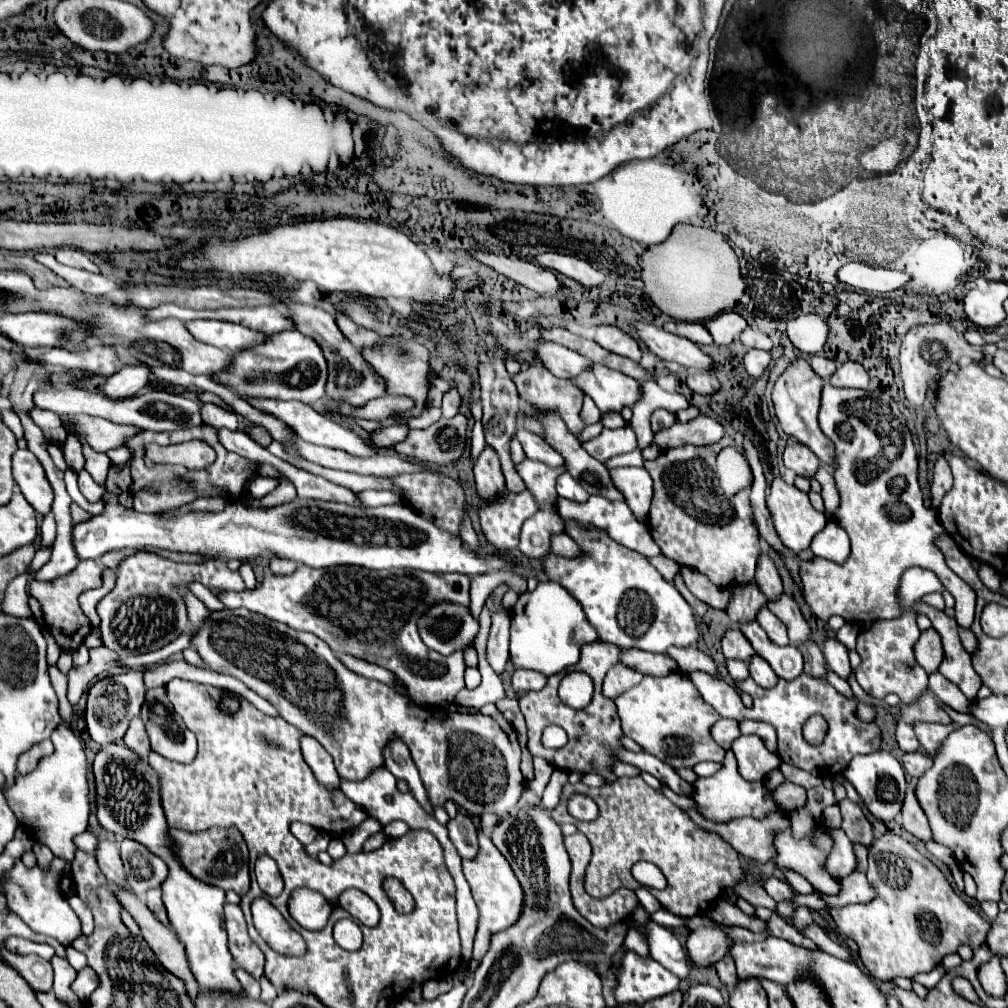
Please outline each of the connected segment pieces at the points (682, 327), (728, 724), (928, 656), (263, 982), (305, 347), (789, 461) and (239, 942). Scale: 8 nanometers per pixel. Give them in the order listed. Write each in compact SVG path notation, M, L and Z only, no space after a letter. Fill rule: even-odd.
M670 320L664 324L664 330L684 336L688 340L692 340L694 344L712 344L712 336L706 330L706 326L702 322L680 322L680 320Z
M722 718L720 722L716 722L716 726L712 726L712 736L716 742L720 742L720 746L728 750L732 742L740 736L740 722L732 718Z
M928 628L920 634L918 642L914 644L914 656L916 656L916 662L928 674L940 666L940 662L942 662L942 640L934 628Z
M262 976L262 978L260 978L260 986L262 986L262 994L260 994L260 998L262 998L264 1002L272 1002L272 1000L276 998L278 990L272 986L272 982L268 982L268 978L266 978L266 976Z
M288 330L272 334L268 342L244 350L240 356L234 356L234 362L228 372L214 376L214 380L228 384L240 396L264 396L280 400L300 400L314 404L326 394L328 364L322 348L310 336L300 334L298 330Z
M800 442L788 444L782 460L784 460L786 468L794 470L798 476L804 476L804 478L812 478L818 470L816 454L812 454L812 450Z
M224 904L224 926L228 932L228 948L236 966L244 968L254 978L260 978L264 974L264 954L248 936L246 922L238 904Z

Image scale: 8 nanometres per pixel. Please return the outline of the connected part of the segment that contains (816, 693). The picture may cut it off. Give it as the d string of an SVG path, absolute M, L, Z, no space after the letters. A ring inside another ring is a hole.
M802 672L800 678L794 678L794 680L780 678L774 688L762 688L752 678L746 678L746 680L736 682L736 688L740 692L748 692L752 696L752 700L754 700L752 720L768 722L774 726L774 730L778 734L778 756L786 764L808 770L820 778L834 778L848 768L848 762L856 754L870 754L870 752L880 750L882 732L876 726L876 722L858 720L858 716L856 716L858 700L842 696L824 678L816 678L816 676ZM814 714L824 716L824 720L828 722L828 734L820 746L810 746L802 738L802 726Z

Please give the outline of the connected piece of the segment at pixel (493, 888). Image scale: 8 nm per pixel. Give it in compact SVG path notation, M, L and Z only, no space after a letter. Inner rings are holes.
M478 830L478 854L474 858L464 858L462 860L462 870L464 876L470 884L474 902L478 906L480 918L478 918L478 930L476 930L476 938L474 938L474 952L472 952L472 960L480 962L482 956L488 950L490 944L490 936L494 932L498 932L500 928L510 928L514 926L524 910L524 890L516 878L516 874L512 872L510 864L506 862L506 858L500 854L500 850L492 844L492 840Z

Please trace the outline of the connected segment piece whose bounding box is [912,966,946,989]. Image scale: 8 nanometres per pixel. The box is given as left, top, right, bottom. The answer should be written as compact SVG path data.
M936 966L934 970L930 970L930 972L917 974L912 981L918 982L925 986L927 989L933 988L940 982L940 978L946 974L946 970L942 968L942 966Z

